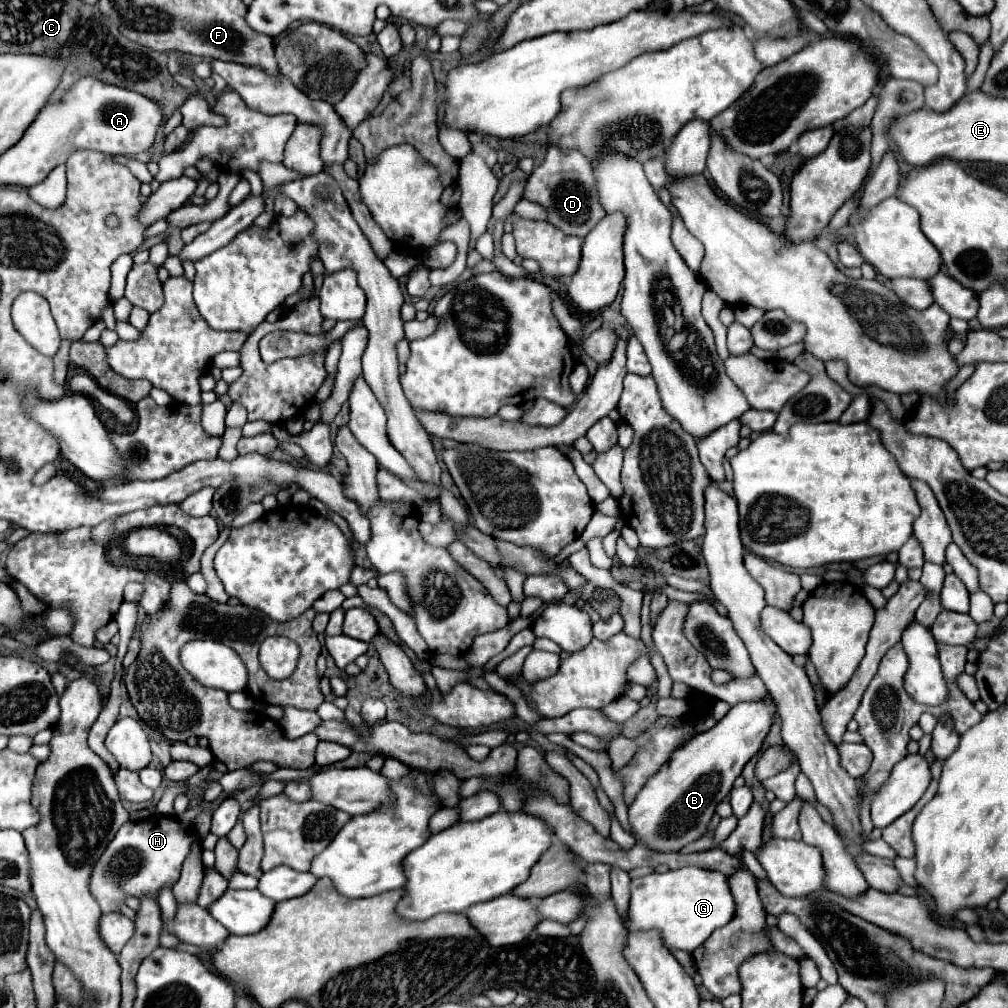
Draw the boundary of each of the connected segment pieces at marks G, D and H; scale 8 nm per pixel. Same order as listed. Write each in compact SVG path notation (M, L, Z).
M679 868L665 874L649 874L631 880L631 906L629 922L631 930L657 928L663 934L665 944L671 950L693 952L699 948L713 930L725 926L735 916L735 900L731 896L729 878L721 872L709 872L703 868Z
M549 146L545 162L535 168L527 180L525 198L541 204L547 210L547 222L565 232L567 236L587 236L605 216L605 210L599 202L593 168L575 150L561 152L557 146Z
M151 814L143 820L123 824L91 872L89 890L101 906L101 912L121 912L121 904L125 904L129 896L157 900L163 888L173 888L193 842L195 836L173 816Z

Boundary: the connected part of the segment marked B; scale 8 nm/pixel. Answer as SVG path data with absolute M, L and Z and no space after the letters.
M769 694L761 700L739 702L711 730L693 736L683 748L675 750L671 760L659 770L659 774L655 774L647 782L647 786L641 790L641 794L635 798L633 806L629 808L631 828L641 838L641 844L659 852L677 852L685 844L699 840L705 834L711 816L715 814L717 804L731 792L733 782L741 774L743 766L761 750L763 740L769 734L775 716L777 716L777 706Z

